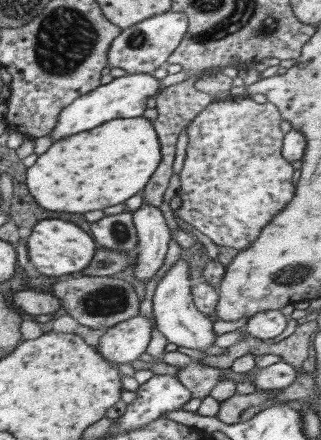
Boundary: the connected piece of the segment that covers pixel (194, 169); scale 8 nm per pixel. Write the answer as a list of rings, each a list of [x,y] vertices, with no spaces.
[[[230,96],[213,100],[200,110],[188,124],[188,136],[183,166],[176,196],[181,198],[174,214],[205,235],[216,246],[235,250],[247,248],[293,196],[293,168],[281,157],[283,133],[279,129],[279,111],[271,103],[257,104],[250,97]]]

